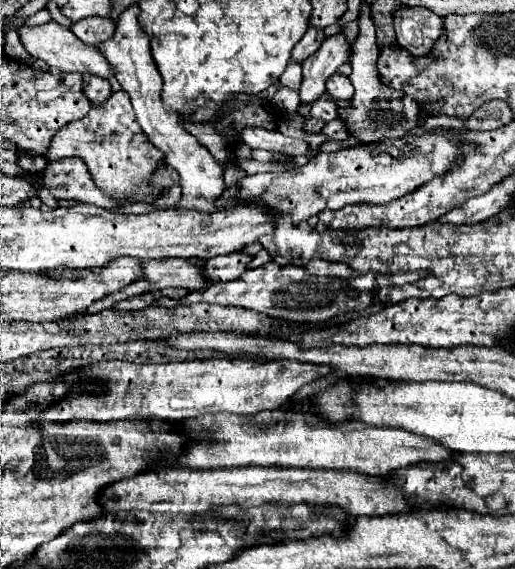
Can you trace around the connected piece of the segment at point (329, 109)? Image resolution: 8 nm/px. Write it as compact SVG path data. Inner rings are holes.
M316 99L310 105L298 107L299 114L303 117L322 119L326 123L336 117L336 109L338 109L338 105L334 101L326 101L326 99Z

